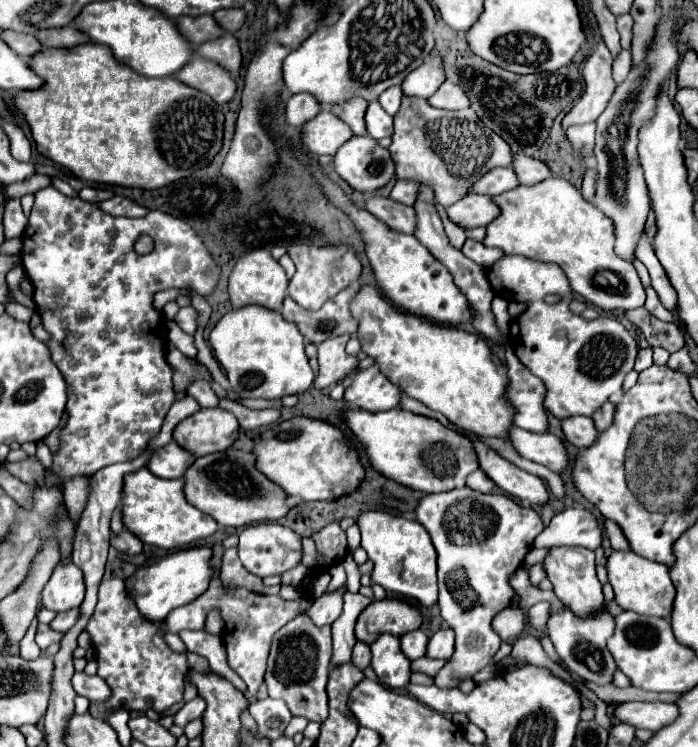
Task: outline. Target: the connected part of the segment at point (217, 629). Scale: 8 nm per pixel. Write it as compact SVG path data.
M217 610L209 612L209 616L207 616L207 624L205 624L205 630L211 632L211 634L221 636L221 634L223 634L223 628L225 628L225 622L223 622L223 618L219 616L219 612L217 612Z

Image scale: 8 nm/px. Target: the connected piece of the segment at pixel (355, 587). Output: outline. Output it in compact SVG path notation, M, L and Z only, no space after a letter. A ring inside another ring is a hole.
M347 554L347 556L345 556L343 567L347 574L346 584L348 591L358 592L361 587L361 573L359 572L358 564L355 564L355 560L351 558L351 554Z

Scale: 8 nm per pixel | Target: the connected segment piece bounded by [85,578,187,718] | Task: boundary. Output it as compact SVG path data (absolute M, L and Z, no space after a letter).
M119 578L103 580L99 586L99 600L93 616L89 618L85 632L91 636L95 660L99 664L97 674L113 688L113 700L107 704L91 704L89 712L97 718L105 716L113 706L125 706L129 710L145 712L153 708L157 712L167 710L171 704L183 700L183 678L187 674L187 654L175 652L163 640L165 622L141 620L133 600L125 592L125 582Z

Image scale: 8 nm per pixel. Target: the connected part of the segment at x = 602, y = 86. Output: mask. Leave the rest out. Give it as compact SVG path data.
M603 40L597 42L589 58L583 62L583 80L585 80L583 96L563 118L563 128L571 124L593 122L605 110L605 104L609 102L609 96L613 94L615 88L615 82L611 78L611 62L613 62L611 54L603 44Z

